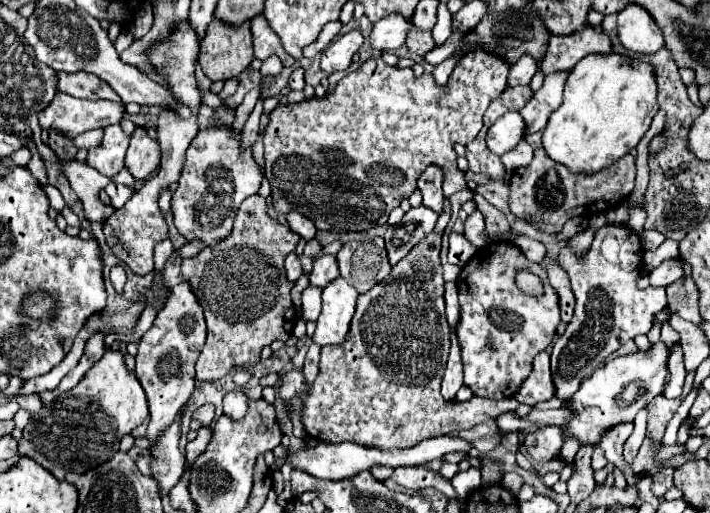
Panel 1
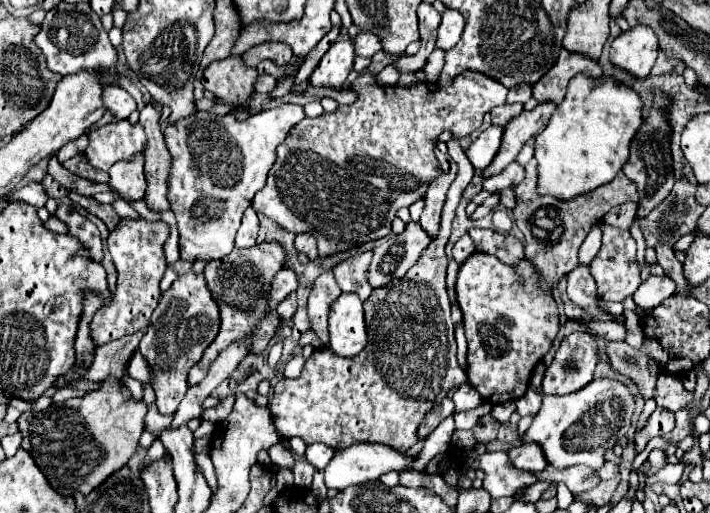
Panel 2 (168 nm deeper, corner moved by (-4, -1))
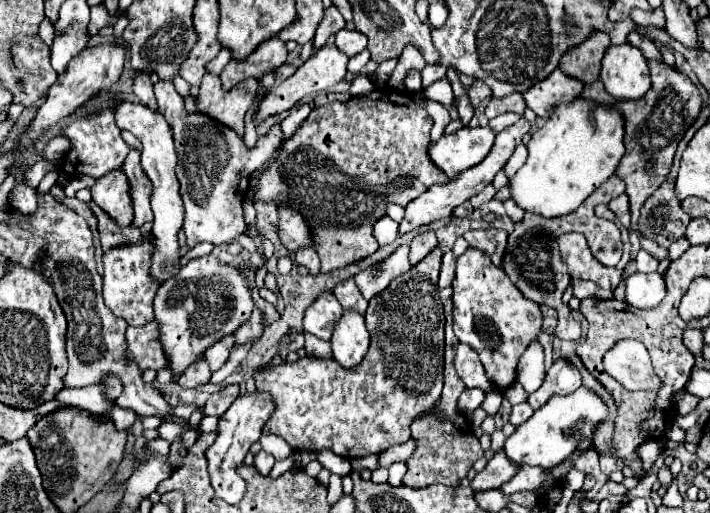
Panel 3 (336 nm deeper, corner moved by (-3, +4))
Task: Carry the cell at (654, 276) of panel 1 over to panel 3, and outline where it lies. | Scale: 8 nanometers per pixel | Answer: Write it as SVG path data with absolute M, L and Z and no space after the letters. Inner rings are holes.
M634 273L626 281L626 301L638 309L652 309L666 295L666 281L660 273Z

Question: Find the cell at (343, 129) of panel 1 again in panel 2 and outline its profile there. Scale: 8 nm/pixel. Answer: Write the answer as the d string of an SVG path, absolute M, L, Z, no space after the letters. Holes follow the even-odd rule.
M465 72L465 74L459 74L451 86L441 86L441 84L435 84L435 82L425 82L425 84L419 84L419 86L413 86L413 88L401 88L401 86L379 86L377 78L373 74L361 74L353 86L357 88L359 92L359 100L351 106L339 106L335 112L325 112L317 118L303 118L285 138L285 142L277 148L277 160L267 176L267 184L259 190L259 194L255 194L253 198L253 210L255 212L261 212L269 218L273 218L279 226L283 226L285 230L289 232L295 232L295 234L301 234L301 232L309 232L315 236L317 240L317 246L319 246L319 256L325 258L325 256L333 256L337 252L345 252L349 248L355 248L355 246L363 246L365 242L371 242L371 240L379 240L383 236L389 236L391 234L391 222L395 218L395 212L403 206L411 206L413 202L421 200L431 184L431 180L435 180L435 176L441 174L441 168L439 168L439 162L433 154L433 144L437 144L437 138L443 130L449 130L453 132L457 138L463 138L467 134L471 134L475 128L481 126L483 122L483 116L493 110L495 106L503 104L505 102L505 96L507 96L507 90L505 86L501 86L499 82L493 82L491 78L485 78L485 74L473 74L473 72Z

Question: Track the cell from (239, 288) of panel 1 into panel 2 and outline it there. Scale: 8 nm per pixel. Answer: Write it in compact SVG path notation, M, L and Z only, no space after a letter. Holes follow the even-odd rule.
M261 242L253 248L235 248L235 252L231 252L229 256L211 260L207 264L203 274L205 274L207 286L221 310L221 330L219 330L217 338L207 346L203 358L189 370L189 378L187 378L189 386L195 386L197 382L201 382L205 378L209 366L217 358L217 354L223 348L227 348L231 342L235 342L237 338L243 338L245 334L249 334L249 330L253 330L253 326L259 326L259 328L257 328L257 338L253 338L251 352L261 352L263 348L269 346L271 338L275 336L275 330L281 324L281 318L277 312L265 314L265 294L269 292L271 280L281 270L283 258L285 258L285 252L277 242Z

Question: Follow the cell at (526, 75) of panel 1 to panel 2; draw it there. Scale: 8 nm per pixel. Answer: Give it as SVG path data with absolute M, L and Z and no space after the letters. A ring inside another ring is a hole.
M517 86L517 88L509 90L505 104L513 104L513 102L525 104L529 98L531 98L531 88L529 88L529 86Z

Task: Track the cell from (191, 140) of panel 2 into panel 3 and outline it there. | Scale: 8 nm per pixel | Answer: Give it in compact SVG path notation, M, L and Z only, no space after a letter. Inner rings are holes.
M158 81L154 93L158 99L158 113L168 121L168 125L172 125L172 137L176 143L176 177L184 201L182 229L186 233L186 245L192 249L204 241L212 245L232 243L248 229L242 215L242 203L248 193L250 175L276 153L282 137L280 123L276 123L266 135L258 137L254 147L248 147L234 129L220 125L220 121L212 121L212 117L204 113L188 113L184 99L176 93L172 83Z

